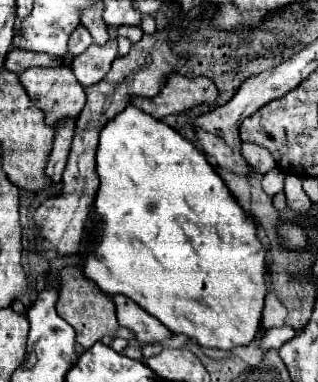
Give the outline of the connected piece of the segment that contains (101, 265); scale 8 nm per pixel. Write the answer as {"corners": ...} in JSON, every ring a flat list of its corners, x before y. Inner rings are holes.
{"corners":[[129,105,123,113,119,113,119,117,111,119,103,127,103,133,101,133,101,139,99,139,99,149,97,149,97,173,99,173,101,185,99,185,93,209,103,219,103,223,95,231,93,245,89,243,85,247,85,263,83,265,85,265,87,277,91,277,99,285,99,289,103,289,103,293,107,293,107,295,121,293,121,295,131,297,149,315,157,317,171,333,183,333,189,339,195,339,203,347,235,349,239,345,253,343,257,339,259,331,261,331,263,305,265,305,265,295,267,295,267,287,265,287,265,277,263,275,265,275,265,271,269,267,269,261,267,261,269,247,263,247,261,239,257,237,259,225,255,223,253,217,249,217,245,213,245,209,239,205,239,201,231,195,231,191,227,189,223,179,215,173,215,169,209,165,205,155,201,151,197,151,193,143,183,139,167,123,163,123,159,119,153,119,151,115,143,113,141,109]]}

